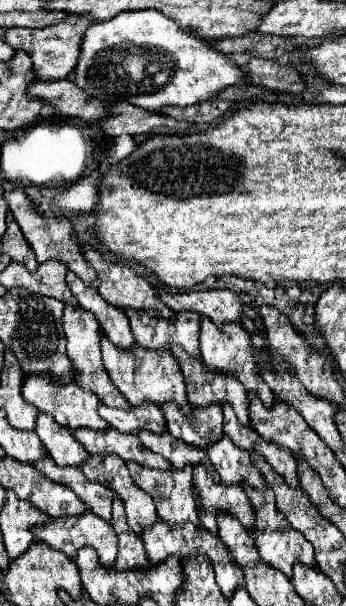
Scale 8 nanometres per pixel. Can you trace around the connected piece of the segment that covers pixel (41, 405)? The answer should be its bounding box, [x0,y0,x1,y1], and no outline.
[23,375,109,431]

